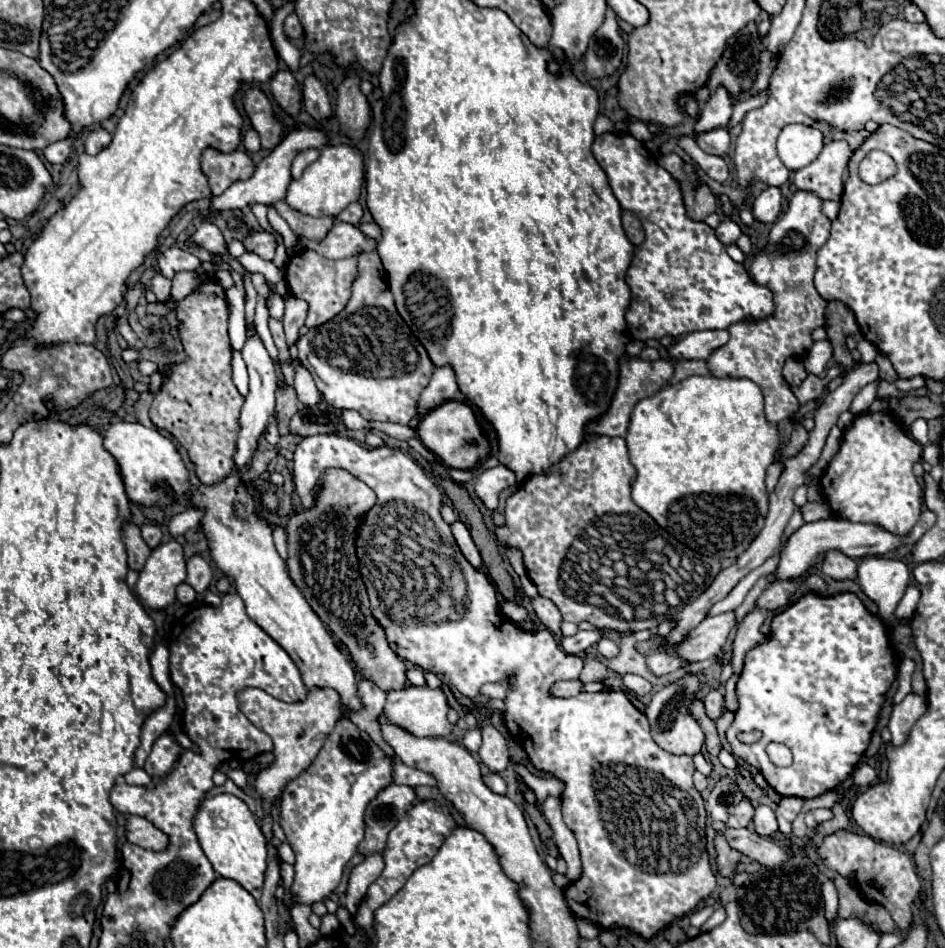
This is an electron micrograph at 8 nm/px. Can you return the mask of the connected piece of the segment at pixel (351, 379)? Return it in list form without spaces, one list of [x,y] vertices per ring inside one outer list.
[[[378,253],[358,255],[358,279],[352,287],[352,299],[334,319],[310,329],[298,341],[300,363],[312,373],[318,391],[336,409],[354,409],[368,421],[392,421],[408,425],[416,413],[416,403],[422,389],[432,377],[432,363],[424,345],[414,337],[394,307],[394,297],[386,285],[384,267]]]

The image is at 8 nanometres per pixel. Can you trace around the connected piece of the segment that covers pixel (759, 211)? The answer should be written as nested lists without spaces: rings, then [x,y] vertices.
[[[778,187],[764,189],[752,205],[752,215],[760,223],[774,223],[780,211],[782,211],[782,193]]]

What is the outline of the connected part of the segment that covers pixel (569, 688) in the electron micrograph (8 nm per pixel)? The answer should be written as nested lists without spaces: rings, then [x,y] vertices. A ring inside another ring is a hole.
[[[558,681],[552,685],[552,695],[554,697],[572,697],[572,695],[578,695],[582,691],[584,683],[582,681]]]

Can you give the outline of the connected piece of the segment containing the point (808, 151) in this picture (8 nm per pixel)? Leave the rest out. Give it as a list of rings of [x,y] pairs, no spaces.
[[[802,123],[786,125],[778,137],[778,157],[790,171],[798,171],[812,163],[822,147],[822,133]]]

